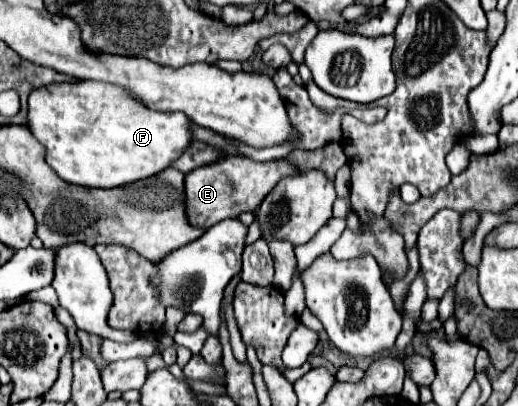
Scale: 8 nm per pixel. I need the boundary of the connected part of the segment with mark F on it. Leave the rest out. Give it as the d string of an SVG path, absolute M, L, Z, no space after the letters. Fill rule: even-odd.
M81 81L81 83L53 83L39 87L29 95L29 129L47 151L47 165L67 183L81 187L113 189L147 177L153 177L177 161L187 147L191 147L191 119L185 113L159 113L147 109L133 93L123 87Z

